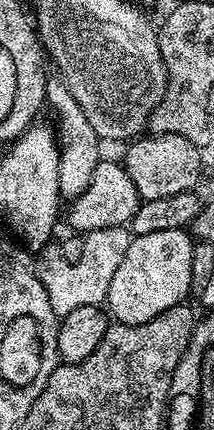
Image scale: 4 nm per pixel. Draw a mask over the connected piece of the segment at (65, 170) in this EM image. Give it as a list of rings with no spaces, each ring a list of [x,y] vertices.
[[[50,78],[47,82],[47,98],[45,99],[48,111],[53,111],[57,119],[55,135],[59,150],[59,190],[66,201],[71,202],[87,190],[91,184],[91,174],[95,174],[95,166],[103,159],[103,141],[95,134],[95,126],[91,126],[87,114],[83,114],[83,106],[75,102],[75,94],[60,78]]]

